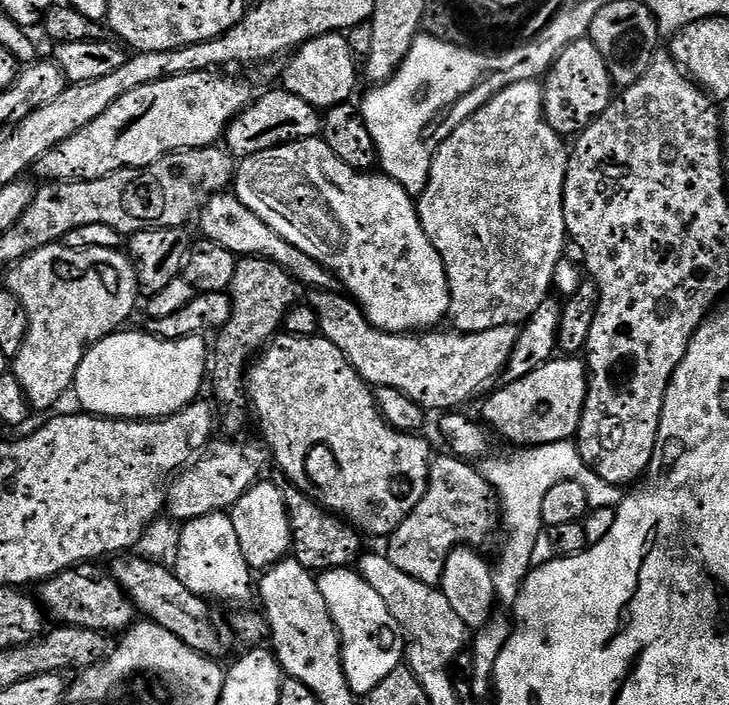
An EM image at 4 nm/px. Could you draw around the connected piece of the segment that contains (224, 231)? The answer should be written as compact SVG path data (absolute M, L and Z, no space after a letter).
M221 194L211 196L204 204L204 209L200 211L198 223L202 231L203 239L218 242L218 246L226 246L237 258L242 256L261 256L270 262L278 262L283 266L299 284L308 290L319 290L322 292L337 291L338 281L336 275L326 266L322 266L310 254L298 250L282 234L278 234L254 210L242 206L240 199L235 194Z

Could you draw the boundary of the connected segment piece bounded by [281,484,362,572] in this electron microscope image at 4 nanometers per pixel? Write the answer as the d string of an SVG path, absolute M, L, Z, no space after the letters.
M292 485L281 487L283 500L287 506L288 521L291 526L292 550L295 559L313 572L331 571L353 565L361 555L361 535L346 520L324 509Z

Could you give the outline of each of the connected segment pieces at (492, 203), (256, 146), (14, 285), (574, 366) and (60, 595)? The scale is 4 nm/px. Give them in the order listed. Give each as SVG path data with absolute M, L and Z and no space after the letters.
M535 80L518 82L499 92L493 100L486 102L486 106L482 106L474 115L466 118L466 122L462 122L462 126L458 126L458 130L454 130L454 134L450 134L450 138L446 138L446 142L442 142L442 146L434 154L426 190L418 197L418 211L422 230L426 230L426 238L430 238L434 250L438 250L444 263L450 286L448 316L457 324L453 325L460 332L479 332L482 328L507 324L523 325L536 313L538 306L542 306L542 302L549 299L556 283L556 267L566 256L564 240L566 244L569 239L564 217L564 183L569 155L570 148L565 137L557 134L548 125L548 120L544 116L544 90Z
M264 90L255 97L248 107L228 124L222 137L223 147L233 156L243 158L262 154L262 150L274 150L283 144L293 144L299 140L314 140L322 132L321 109L310 106L298 94L290 94L283 90Z
M63 243L51 244L7 269L7 291L13 292L26 306L28 333L22 350L11 361L11 375L22 382L29 405L36 408L52 408L64 395L69 395L75 385L78 366L82 358L100 340L119 332L136 308L138 285L133 261L123 251L115 248L69 248Z
M553 358L538 370L510 382L484 404L483 423L493 433L505 436L512 446L535 446L572 440L584 413L588 393L588 369L580 358Z
M95 563L78 564L52 576L39 585L39 603L49 617L56 619L55 623L70 628L85 628L101 634L116 632L123 634L132 627L138 613L131 598L124 593L122 586L112 576L111 571L104 572Z

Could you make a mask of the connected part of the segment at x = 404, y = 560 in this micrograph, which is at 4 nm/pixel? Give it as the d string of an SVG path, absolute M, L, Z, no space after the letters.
M437 455L432 462L432 473L428 479L428 489L420 507L414 509L407 518L387 537L386 555L398 570L410 574L433 586L439 585L446 558L455 548L467 546L477 550L492 540L492 535L502 528L500 502L496 491L486 482L479 467L459 456Z

